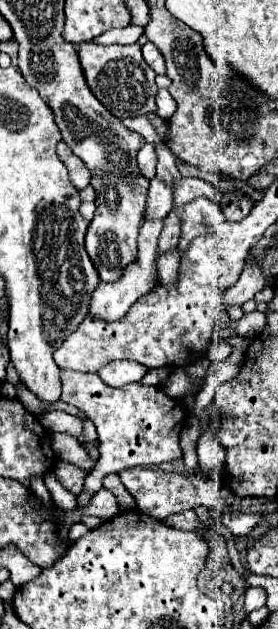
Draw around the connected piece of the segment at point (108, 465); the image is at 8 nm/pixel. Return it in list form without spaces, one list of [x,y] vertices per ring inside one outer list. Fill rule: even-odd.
[[[60,369],[60,379],[62,379],[62,401],[76,405],[80,411],[84,411],[86,417],[90,417],[90,421],[94,421],[94,427],[96,427],[98,439],[100,439],[100,459],[96,463],[96,469],[86,477],[84,489],[96,493],[98,489],[102,489],[104,475],[118,473],[124,467],[152,467],[152,465],[160,465],[164,461],[182,457],[180,433],[182,433],[182,427],[186,425],[186,411],[180,403],[176,403],[174,399],[164,395],[158,387],[152,389],[152,387],[146,387],[140,383],[130,383],[130,385],[114,389],[114,387],[108,387],[106,383],[102,383],[102,379],[98,375],[84,375],[84,373],[66,371],[66,369]]]

